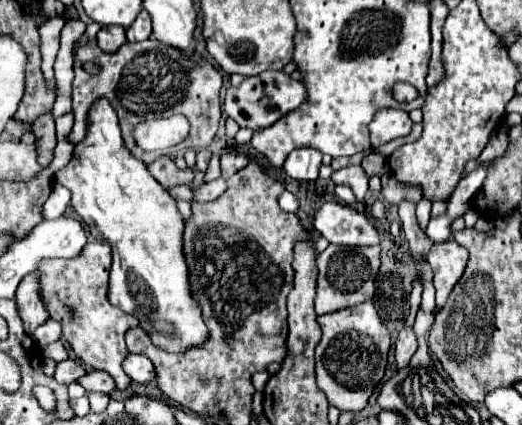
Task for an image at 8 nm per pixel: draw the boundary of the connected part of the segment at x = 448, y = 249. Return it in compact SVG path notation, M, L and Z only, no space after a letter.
M453 239L447 243L435 243L427 255L427 261L433 269L433 285L437 291L437 307L443 307L451 287L459 281L465 271L469 253L465 247L457 245Z

